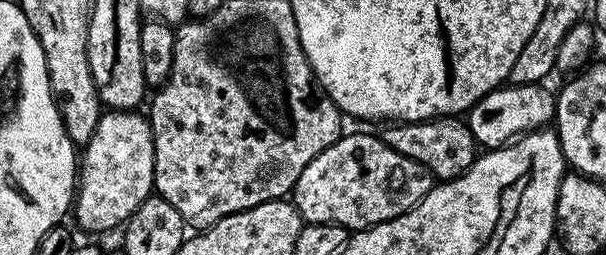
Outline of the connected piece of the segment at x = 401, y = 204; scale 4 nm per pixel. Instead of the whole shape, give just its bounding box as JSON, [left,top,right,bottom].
[292,133,436,231]

